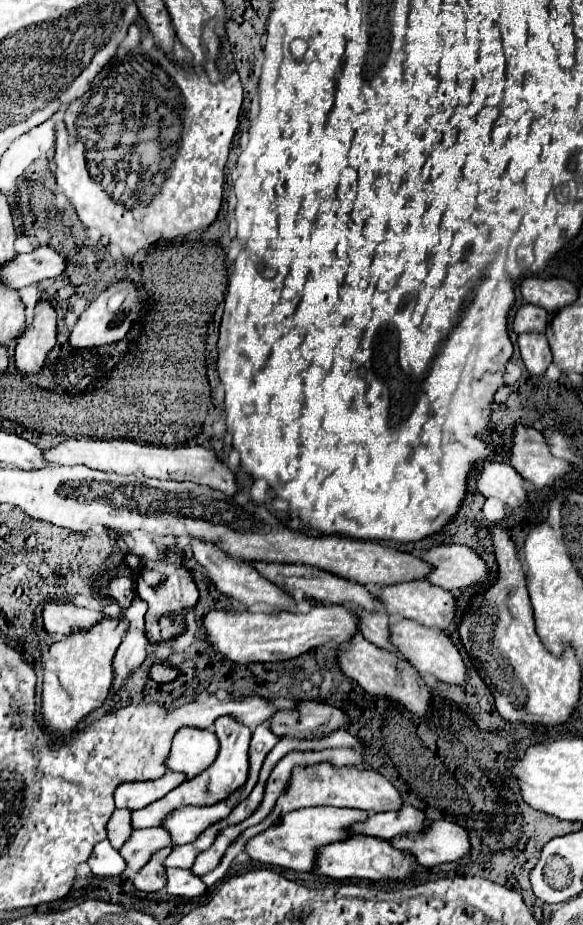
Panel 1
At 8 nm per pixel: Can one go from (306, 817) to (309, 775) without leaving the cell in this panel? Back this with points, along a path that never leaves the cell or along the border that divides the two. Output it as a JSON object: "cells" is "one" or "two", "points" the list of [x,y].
{"cells":"two","points":[[244,851],[245,844],[253,836],[264,832],[269,826],[277,824],[281,816],[293,810],[334,806],[334,808],[365,810],[371,814]]}

